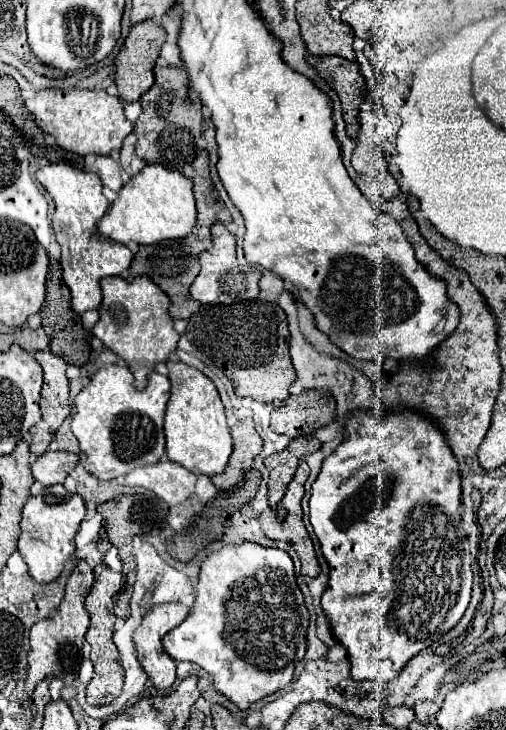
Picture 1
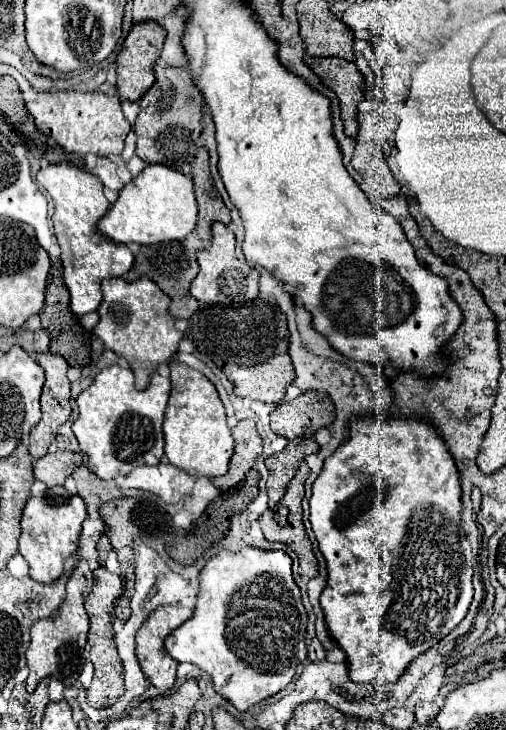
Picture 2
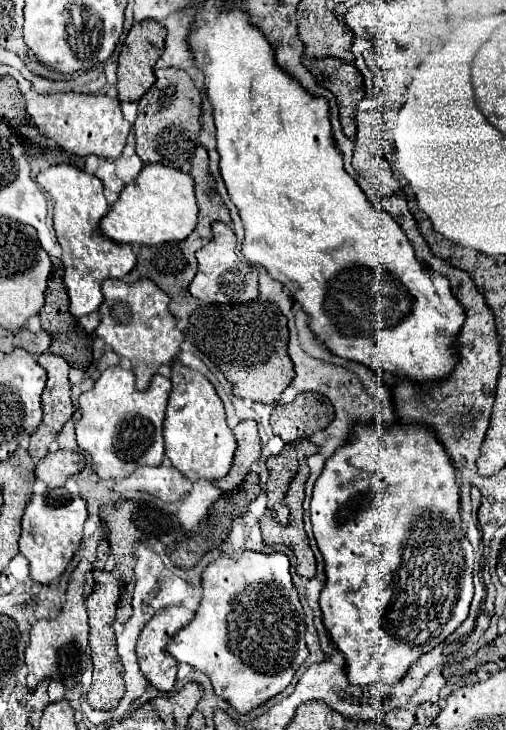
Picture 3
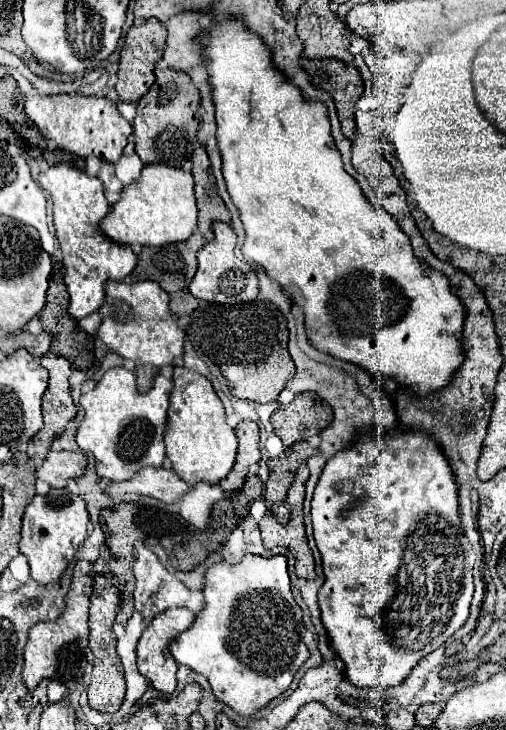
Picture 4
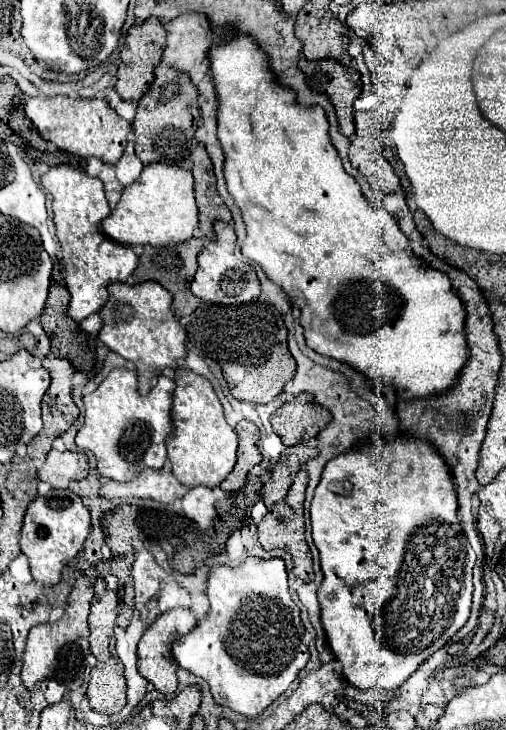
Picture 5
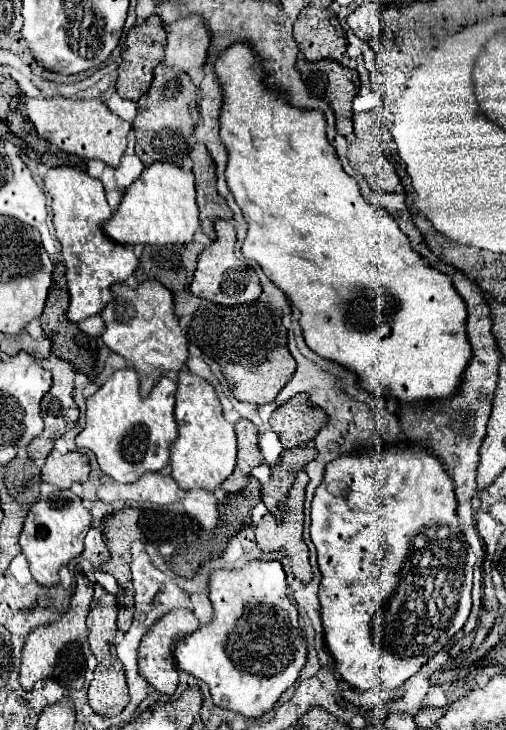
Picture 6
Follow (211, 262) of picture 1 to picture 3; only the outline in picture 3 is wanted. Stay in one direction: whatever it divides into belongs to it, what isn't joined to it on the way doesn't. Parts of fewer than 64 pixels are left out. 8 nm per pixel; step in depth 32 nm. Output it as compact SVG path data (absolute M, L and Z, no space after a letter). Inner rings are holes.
M214 222L212 226L214 238L196 252L198 258L198 274L190 284L190 294L204 302L218 302L218 304L232 304L232 302L250 302L258 296L258 270L252 268L248 262L238 260L234 246L236 236L232 228L224 222Z

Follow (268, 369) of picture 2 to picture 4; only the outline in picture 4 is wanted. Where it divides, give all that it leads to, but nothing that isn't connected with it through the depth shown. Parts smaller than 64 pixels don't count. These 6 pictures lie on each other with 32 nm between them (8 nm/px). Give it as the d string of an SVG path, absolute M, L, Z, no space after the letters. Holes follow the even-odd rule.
M202 302L186 326L186 338L216 362L230 386L232 396L252 402L274 402L286 382L294 378L294 362L288 354L288 328L284 316L268 302L218 306Z

